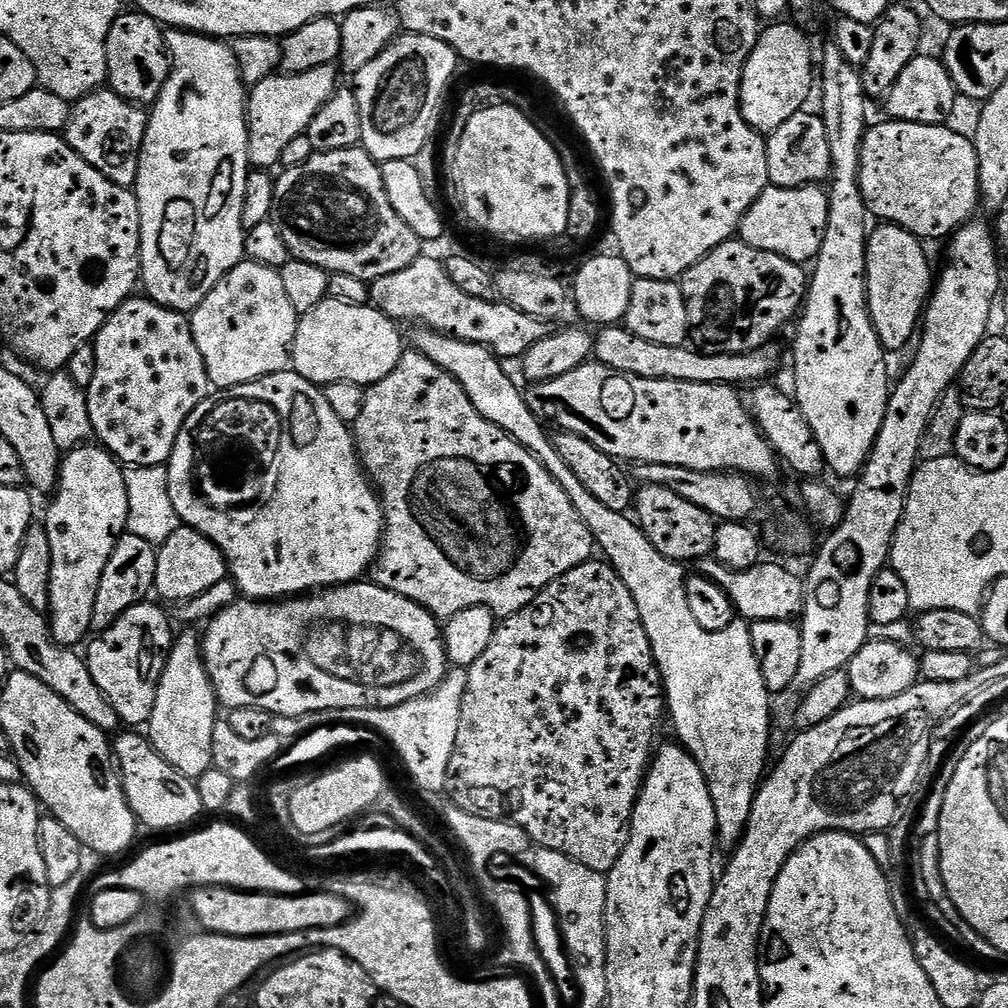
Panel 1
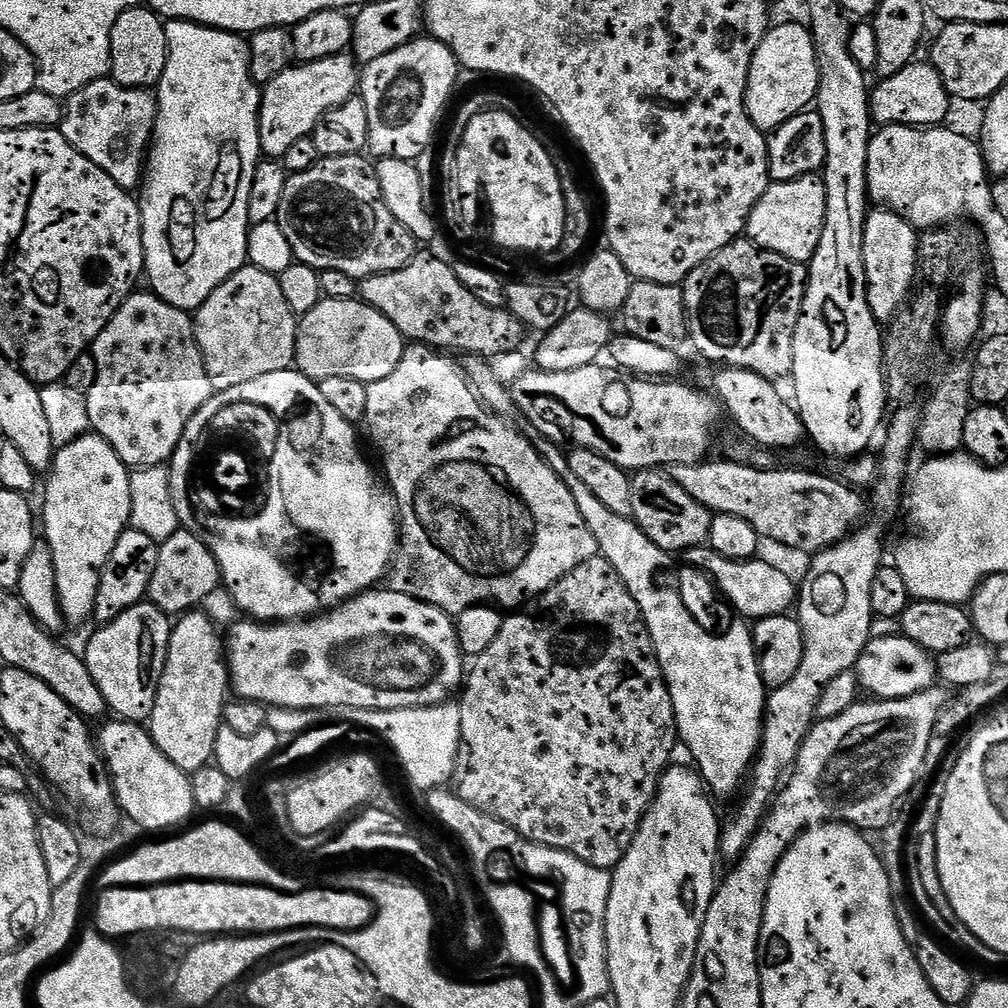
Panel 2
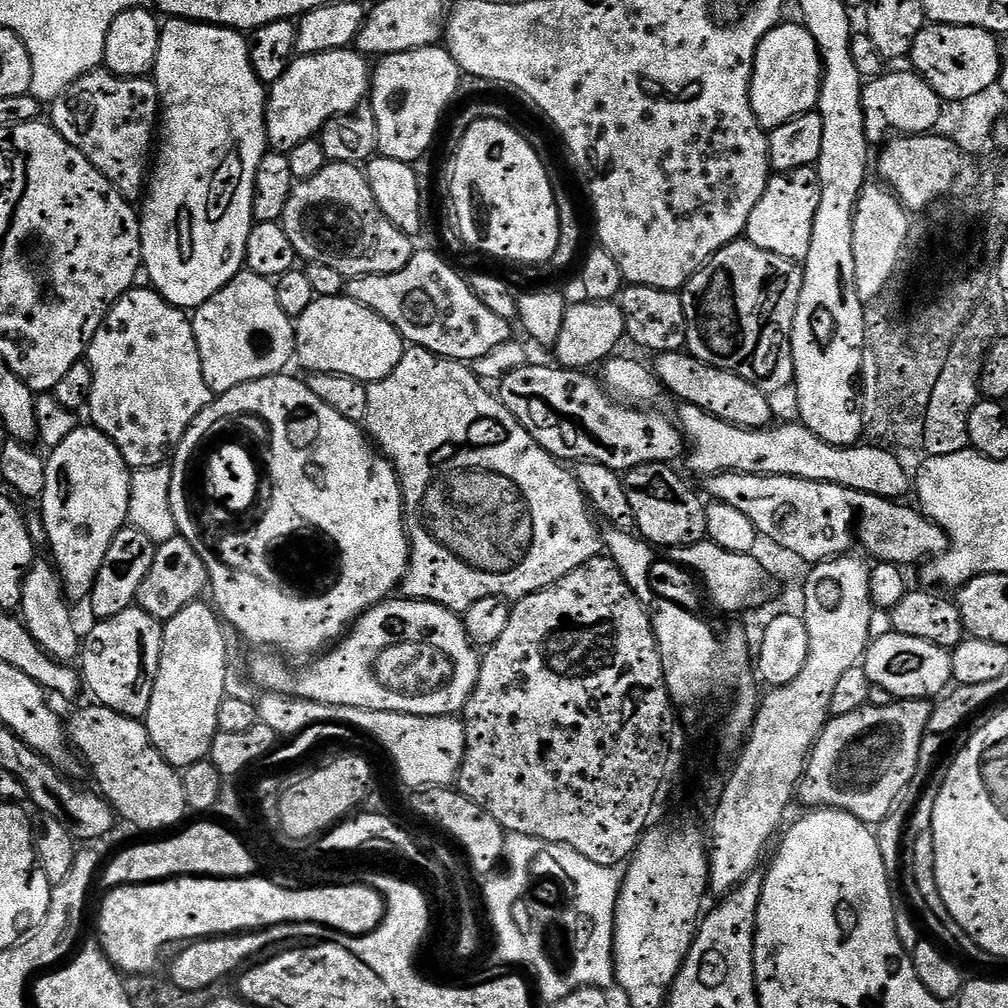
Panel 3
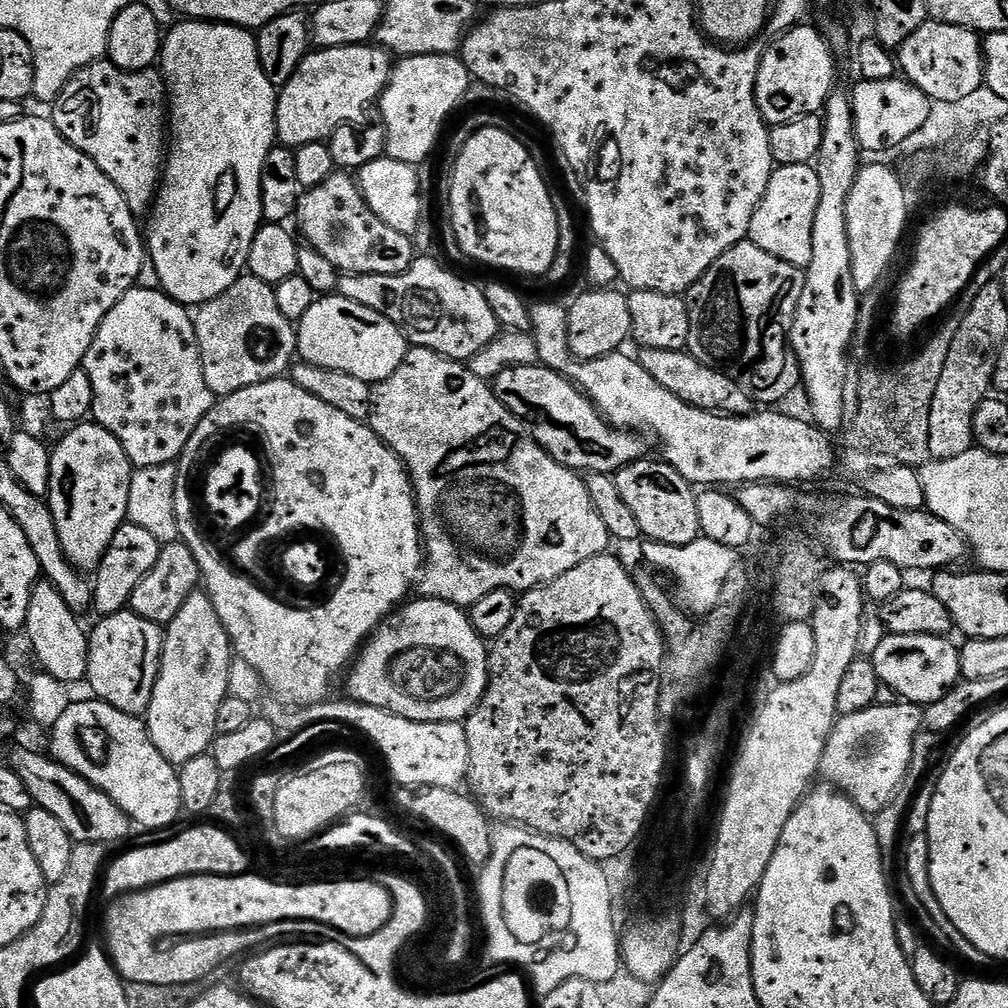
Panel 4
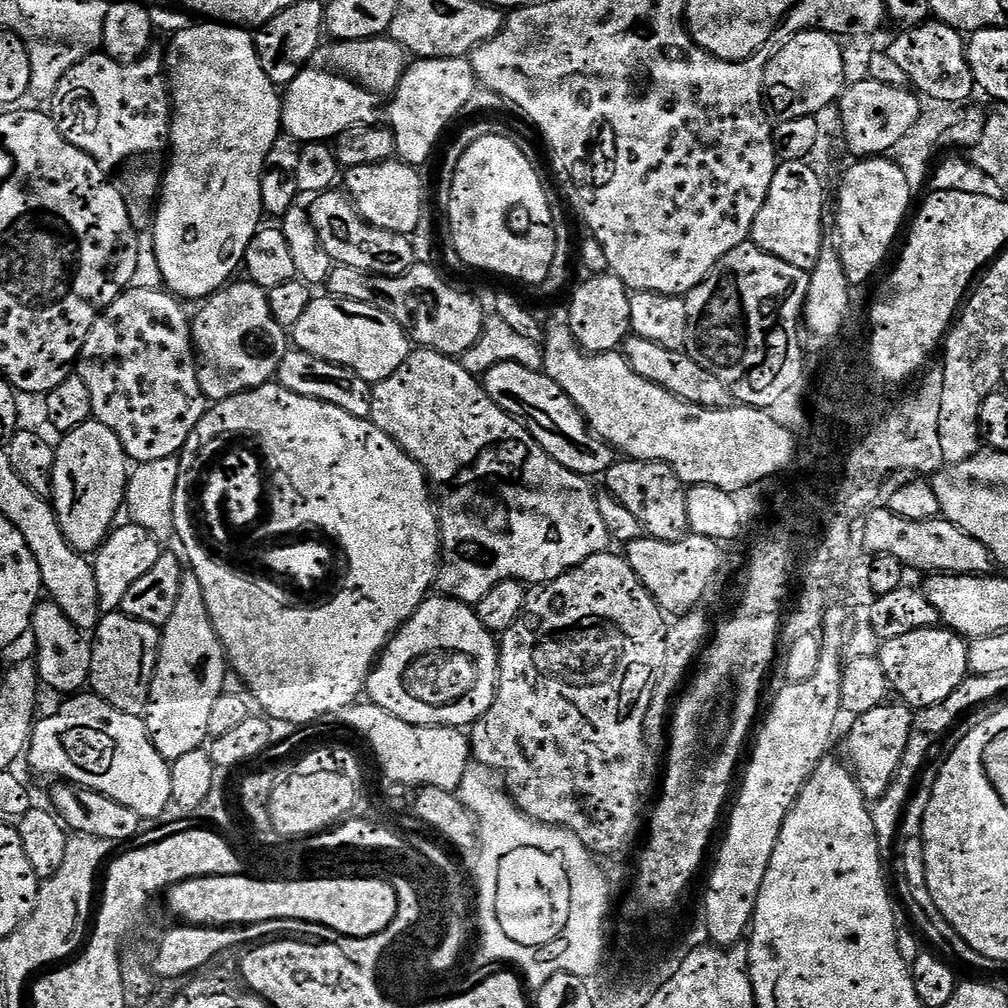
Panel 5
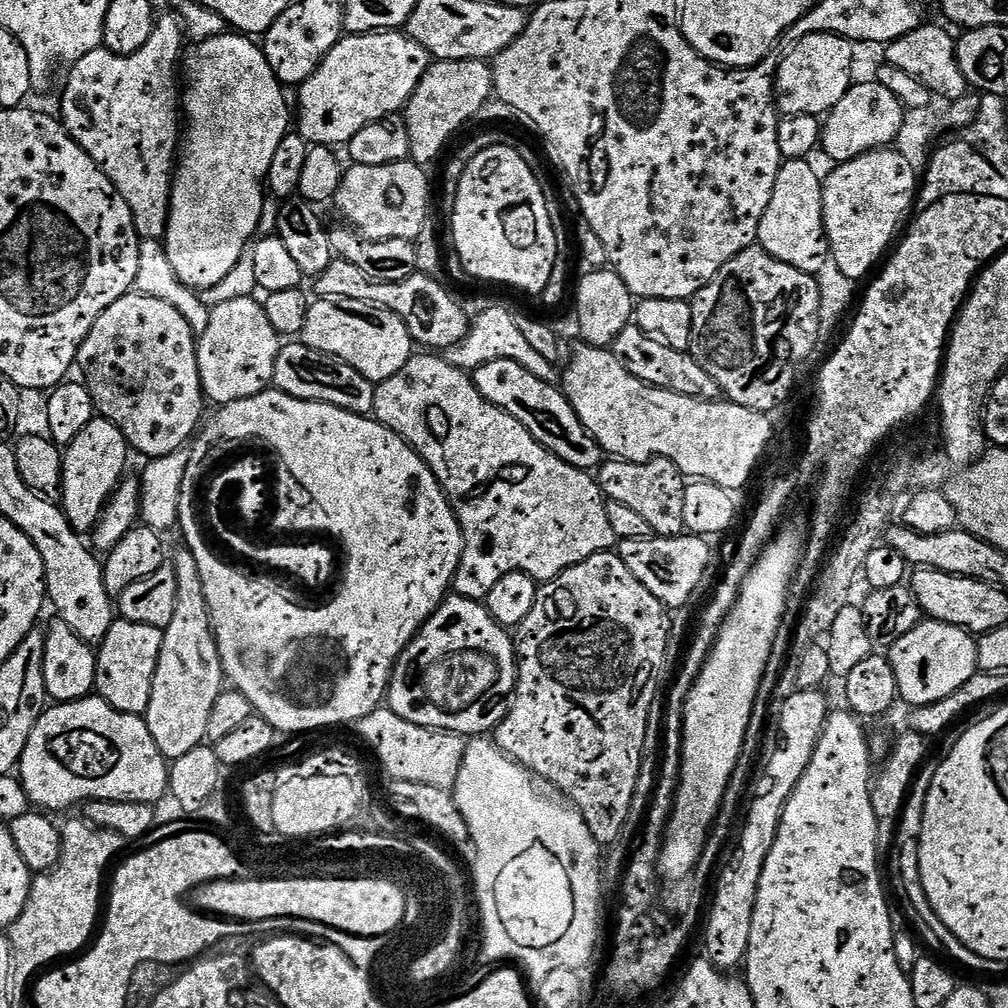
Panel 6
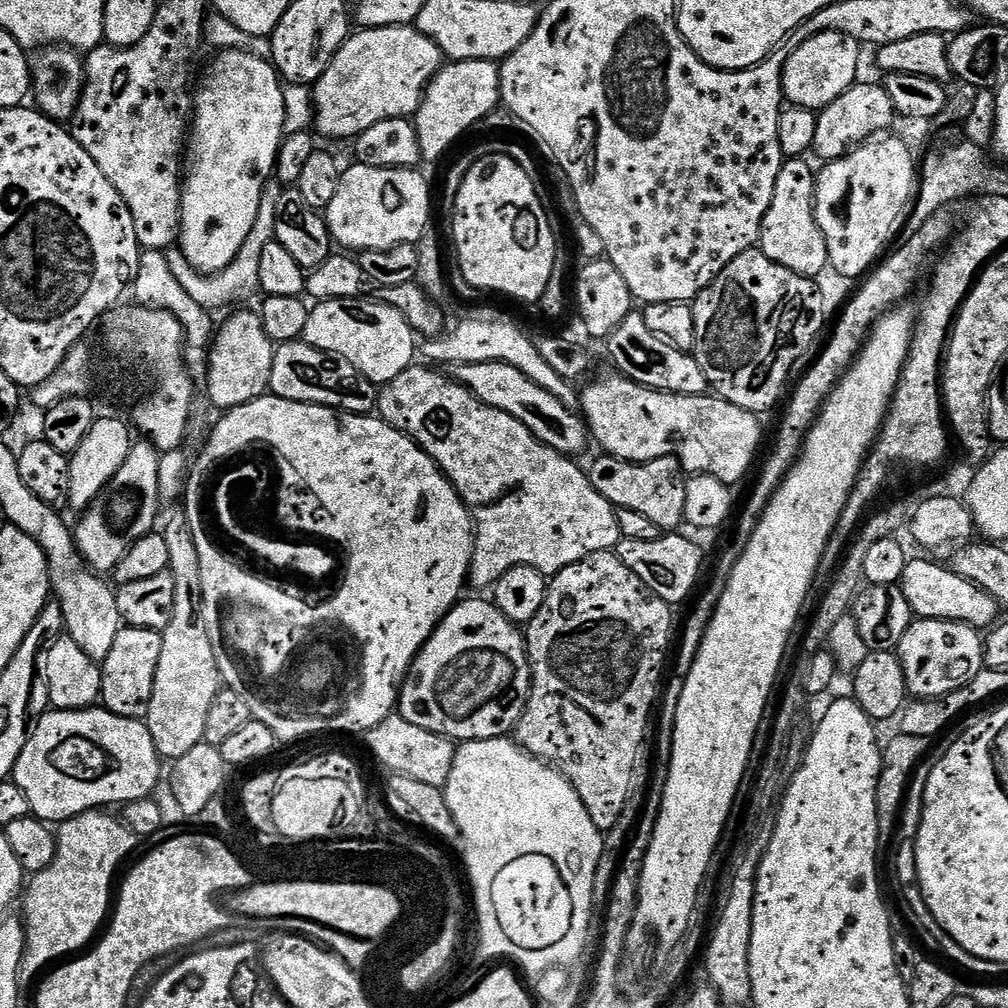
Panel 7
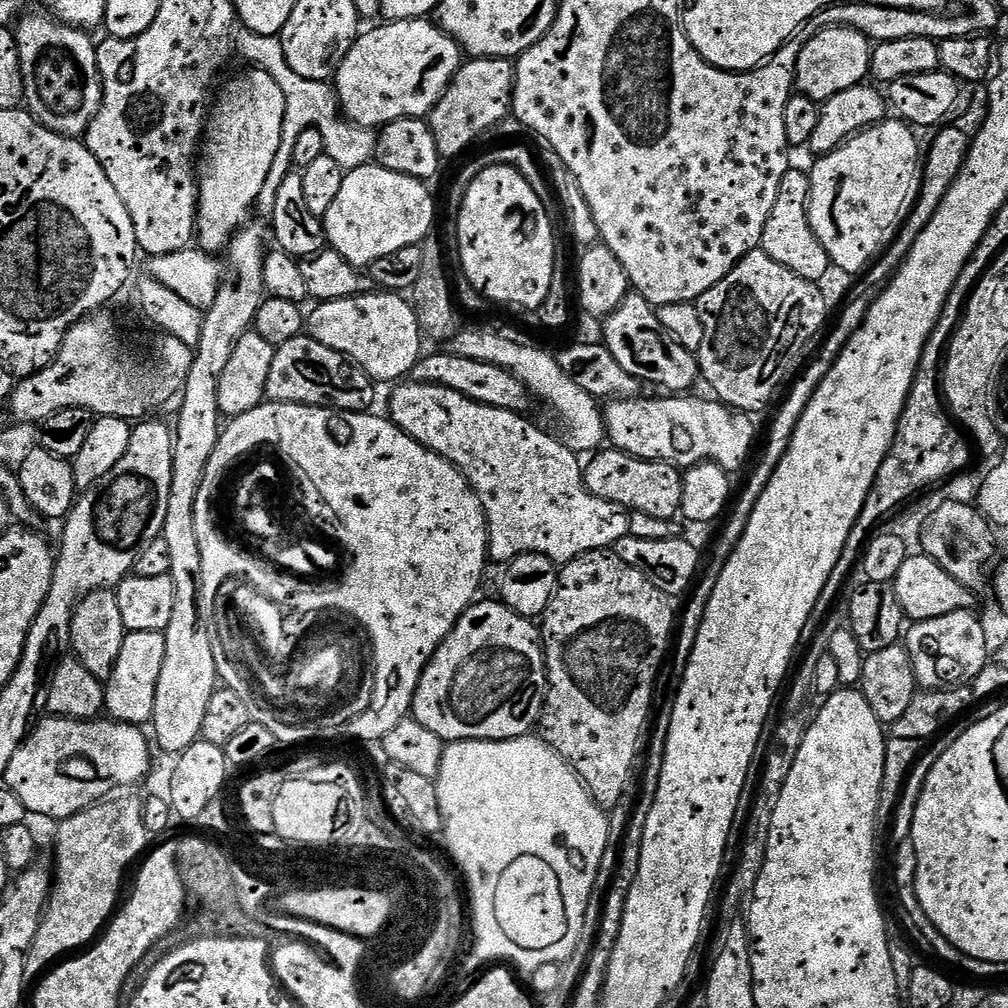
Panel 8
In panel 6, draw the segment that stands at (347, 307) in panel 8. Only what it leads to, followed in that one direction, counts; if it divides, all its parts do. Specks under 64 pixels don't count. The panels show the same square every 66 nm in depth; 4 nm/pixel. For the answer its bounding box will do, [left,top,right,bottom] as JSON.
[302,299,414,382]

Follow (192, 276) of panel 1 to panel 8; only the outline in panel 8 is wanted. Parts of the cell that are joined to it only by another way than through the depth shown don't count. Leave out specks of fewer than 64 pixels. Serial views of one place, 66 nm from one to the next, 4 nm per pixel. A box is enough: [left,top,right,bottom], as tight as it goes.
[194,67,286,254]

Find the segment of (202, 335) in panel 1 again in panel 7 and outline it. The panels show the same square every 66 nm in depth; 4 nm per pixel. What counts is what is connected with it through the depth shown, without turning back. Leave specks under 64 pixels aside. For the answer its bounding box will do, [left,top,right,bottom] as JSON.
[208,311,274,410]

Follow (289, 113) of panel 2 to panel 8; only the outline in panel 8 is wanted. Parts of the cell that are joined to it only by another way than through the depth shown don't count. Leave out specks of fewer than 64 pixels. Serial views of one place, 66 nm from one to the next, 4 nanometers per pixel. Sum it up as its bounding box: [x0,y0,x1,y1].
[334,18,460,130]

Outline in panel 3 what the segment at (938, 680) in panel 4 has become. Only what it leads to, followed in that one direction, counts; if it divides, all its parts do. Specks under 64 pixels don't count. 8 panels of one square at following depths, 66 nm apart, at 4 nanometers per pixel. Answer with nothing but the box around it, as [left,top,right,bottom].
[862,630,953,701]

